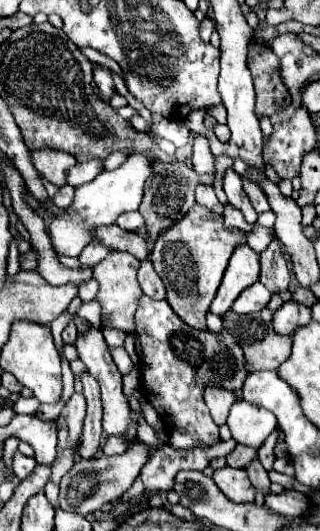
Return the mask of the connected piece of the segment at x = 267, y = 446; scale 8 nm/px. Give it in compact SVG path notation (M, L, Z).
M272 433L258 450L258 459L267 471L273 469L273 464L276 459L273 449L277 440L277 433Z

